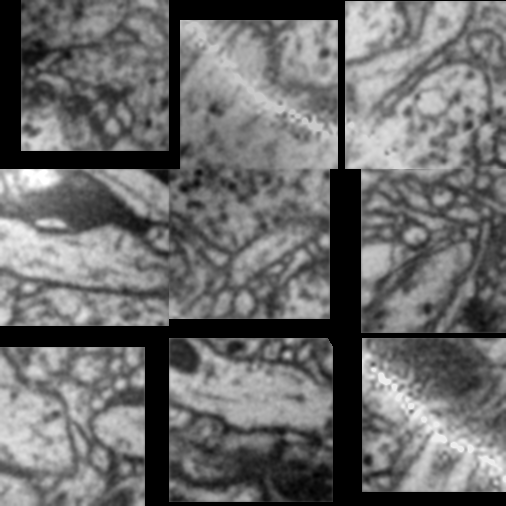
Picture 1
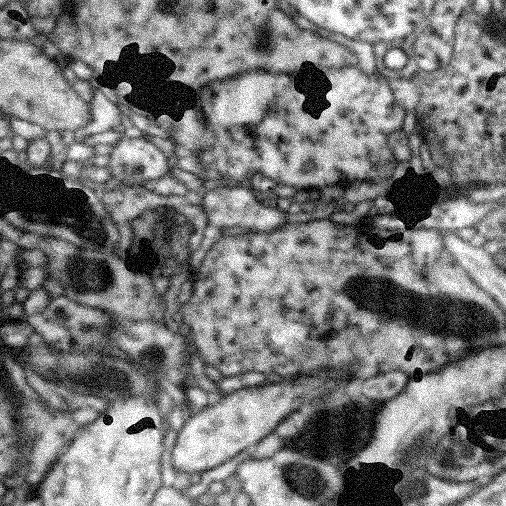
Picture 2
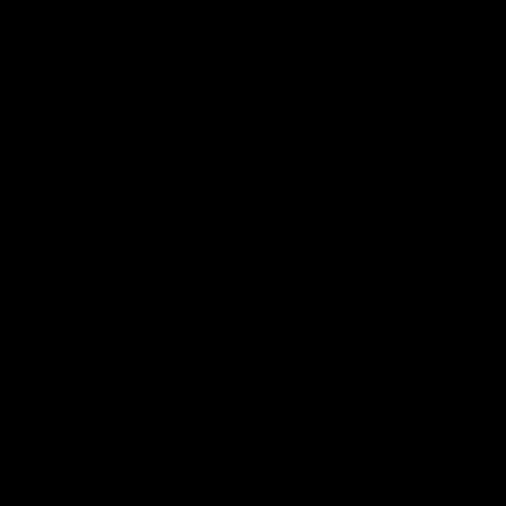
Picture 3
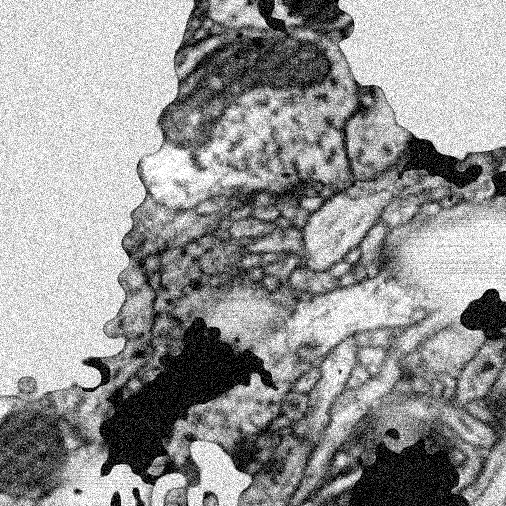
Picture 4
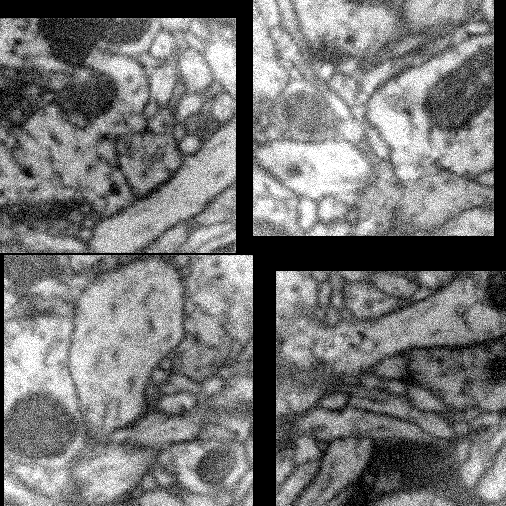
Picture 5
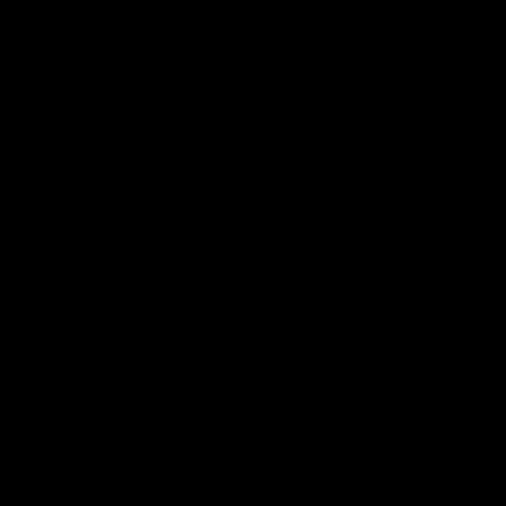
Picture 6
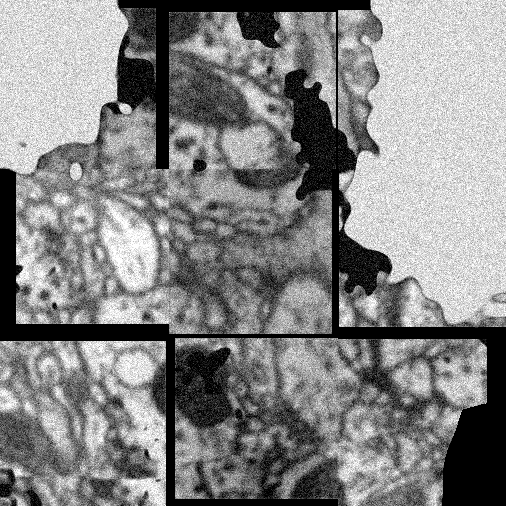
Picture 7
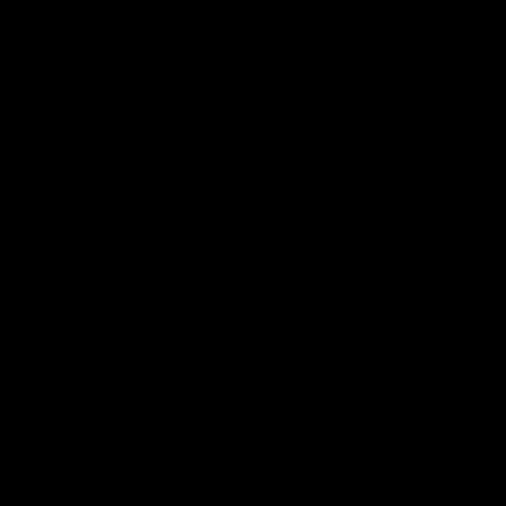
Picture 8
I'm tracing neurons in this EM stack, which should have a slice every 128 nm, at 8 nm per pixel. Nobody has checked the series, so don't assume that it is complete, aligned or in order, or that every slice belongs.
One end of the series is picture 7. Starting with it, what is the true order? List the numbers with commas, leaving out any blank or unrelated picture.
7, 4, 5, 2, 1

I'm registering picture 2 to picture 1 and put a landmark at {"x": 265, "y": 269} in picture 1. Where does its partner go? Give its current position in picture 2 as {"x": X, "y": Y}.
{"x": 269, "y": 204}

